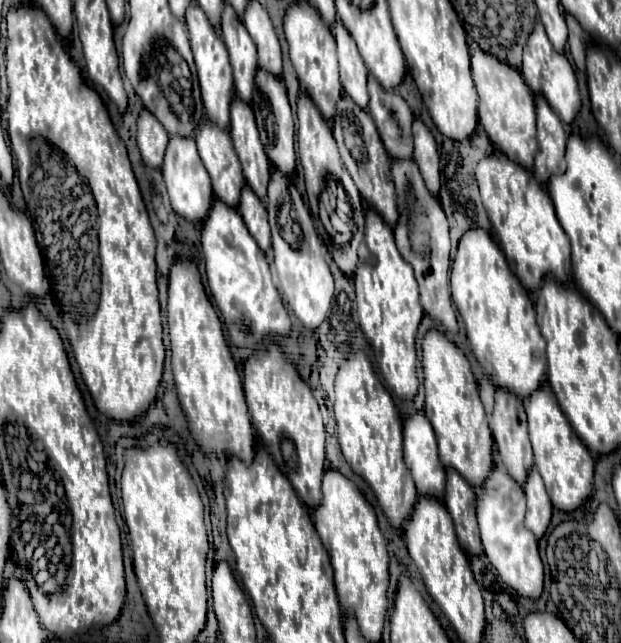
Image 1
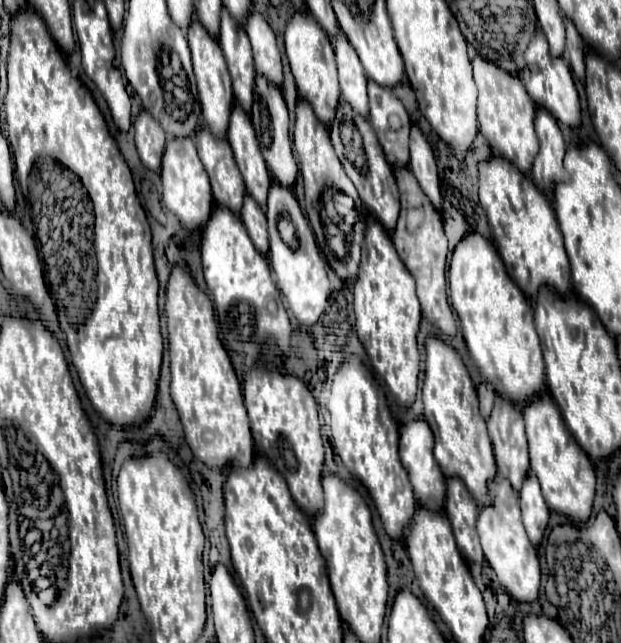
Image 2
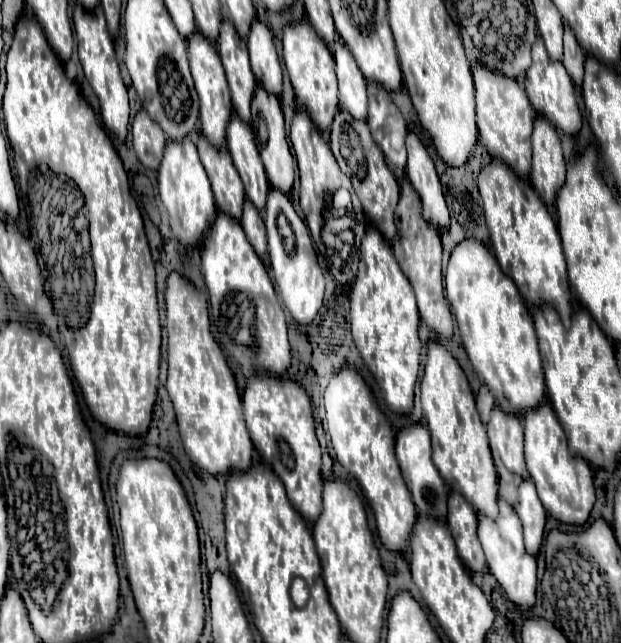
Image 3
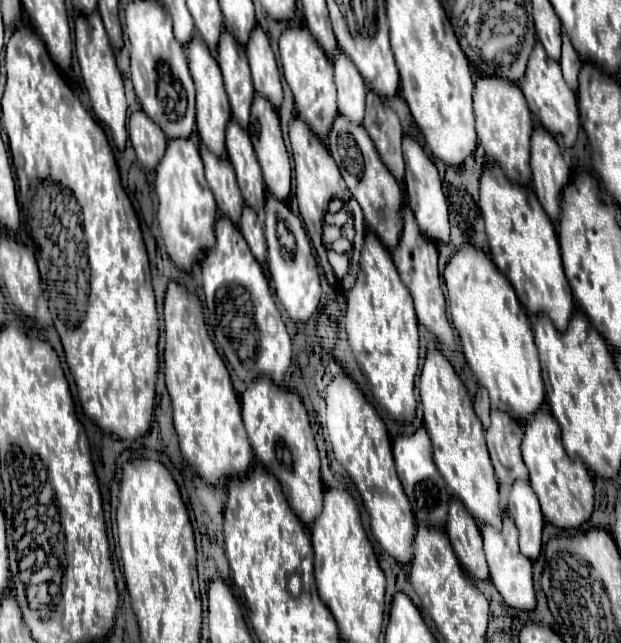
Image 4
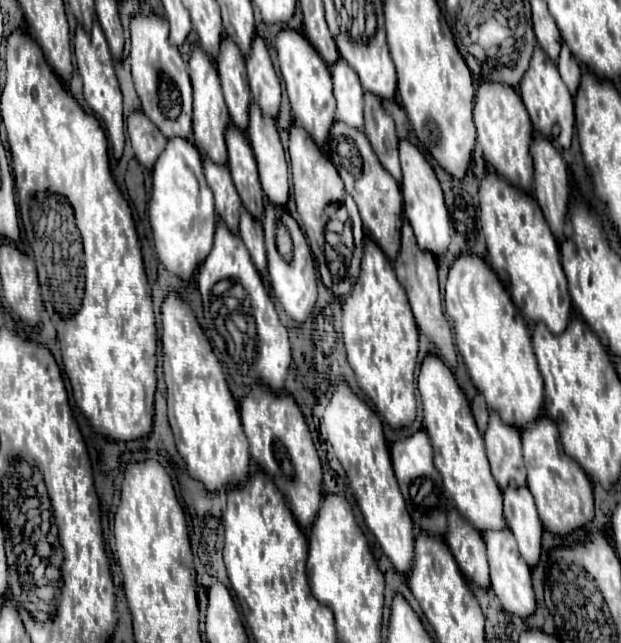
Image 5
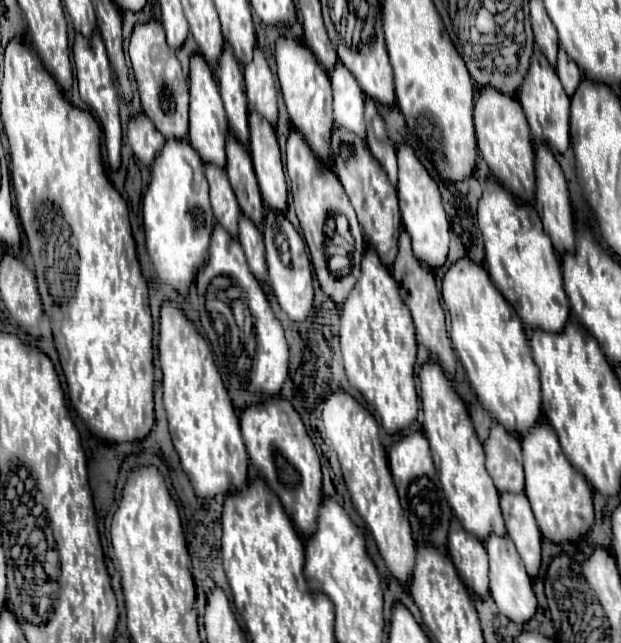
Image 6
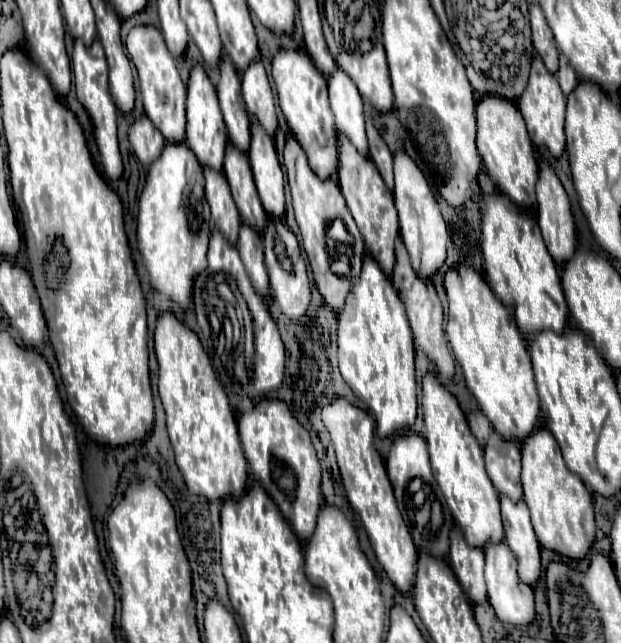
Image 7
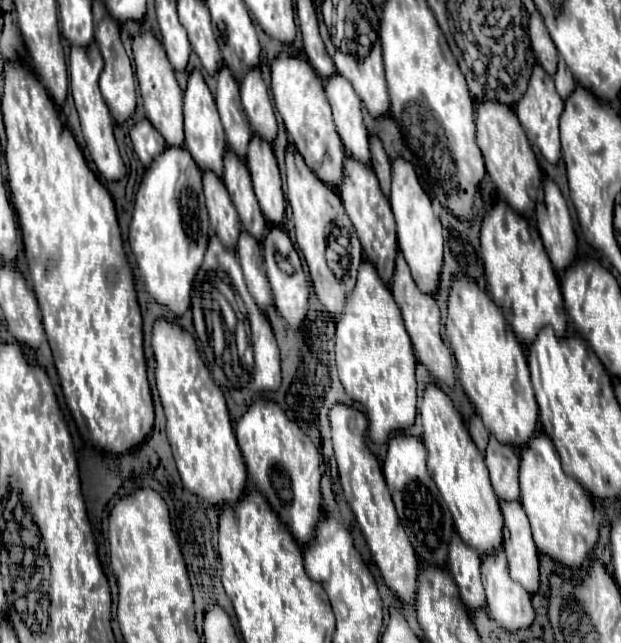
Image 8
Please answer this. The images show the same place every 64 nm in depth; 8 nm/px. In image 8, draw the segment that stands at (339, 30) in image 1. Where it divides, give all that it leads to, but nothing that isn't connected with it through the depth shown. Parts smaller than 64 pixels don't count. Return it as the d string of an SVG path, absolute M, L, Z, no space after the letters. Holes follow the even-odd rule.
M334 74L330 76L330 80L324 80L324 88L344 148L352 152L356 160L368 164L370 152L368 152L368 132L362 120L362 100L342 74Z

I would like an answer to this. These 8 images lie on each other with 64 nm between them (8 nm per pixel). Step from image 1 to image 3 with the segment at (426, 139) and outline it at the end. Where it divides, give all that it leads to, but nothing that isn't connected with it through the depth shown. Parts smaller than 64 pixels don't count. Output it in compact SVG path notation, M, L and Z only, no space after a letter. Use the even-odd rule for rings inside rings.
M414 132L408 134L406 148L408 148L406 176L414 184L416 192L422 196L424 216L432 224L438 224L440 230L446 230L450 224L450 216L448 216L448 206L442 194L442 186L440 186L434 162L424 142Z

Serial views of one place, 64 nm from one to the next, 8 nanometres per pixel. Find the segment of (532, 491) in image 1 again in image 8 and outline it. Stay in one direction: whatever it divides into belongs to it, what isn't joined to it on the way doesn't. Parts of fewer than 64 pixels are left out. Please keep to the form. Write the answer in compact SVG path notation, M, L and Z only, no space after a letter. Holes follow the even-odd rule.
M500 502L504 516L504 550L510 576L530 594L538 590L538 548L534 544L522 502Z

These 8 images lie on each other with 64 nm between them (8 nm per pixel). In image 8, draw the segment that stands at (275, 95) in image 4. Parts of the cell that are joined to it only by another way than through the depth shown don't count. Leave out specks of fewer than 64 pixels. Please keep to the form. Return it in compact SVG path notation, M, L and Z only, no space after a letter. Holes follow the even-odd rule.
M250 68L246 72L244 80L240 82L240 94L252 130L272 142L276 138L276 114L260 68Z

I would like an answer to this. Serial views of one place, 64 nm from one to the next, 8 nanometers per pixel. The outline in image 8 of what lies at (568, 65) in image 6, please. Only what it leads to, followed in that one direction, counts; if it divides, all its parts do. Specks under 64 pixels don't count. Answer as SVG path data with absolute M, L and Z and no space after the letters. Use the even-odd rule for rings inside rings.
M562 58L558 62L558 72L556 72L554 80L556 80L556 90L558 90L558 94L562 98L566 98L576 88L576 80L574 80L572 72L568 70L568 66L566 66L566 62Z

